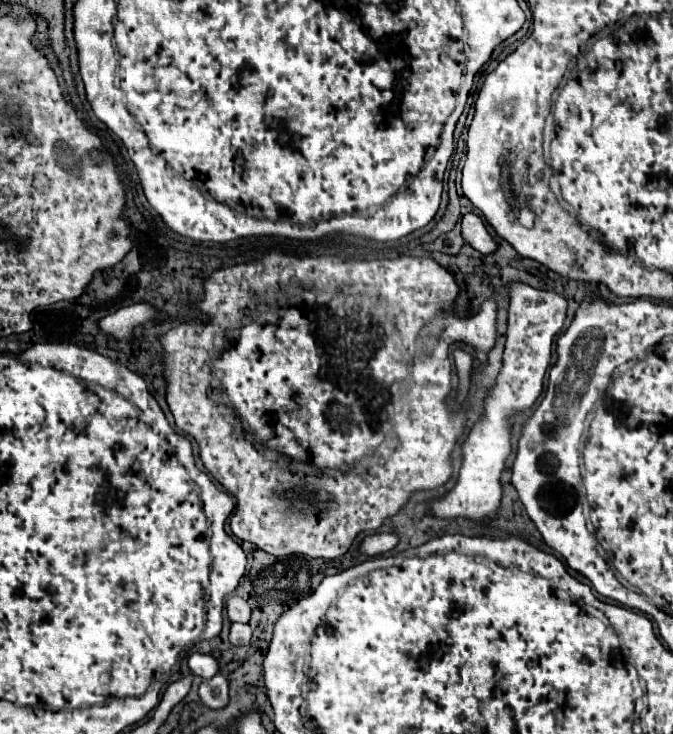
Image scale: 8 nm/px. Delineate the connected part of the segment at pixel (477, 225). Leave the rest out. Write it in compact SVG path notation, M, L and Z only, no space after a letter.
M466 213L462 217L462 237L468 245L472 245L482 255L490 255L498 247L496 241L492 239L492 235L488 233L484 221L474 213Z

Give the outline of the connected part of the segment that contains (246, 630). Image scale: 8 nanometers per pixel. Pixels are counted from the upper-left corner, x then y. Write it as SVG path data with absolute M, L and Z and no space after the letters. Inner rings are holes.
M232 623L232 627L230 627L230 643L232 645L248 645L250 643L250 637L252 637L250 625Z

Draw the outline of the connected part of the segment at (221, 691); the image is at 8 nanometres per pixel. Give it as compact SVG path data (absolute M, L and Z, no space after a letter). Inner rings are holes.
M216 675L210 681L202 681L198 687L200 703L208 709L224 709L228 705L228 679L224 675Z

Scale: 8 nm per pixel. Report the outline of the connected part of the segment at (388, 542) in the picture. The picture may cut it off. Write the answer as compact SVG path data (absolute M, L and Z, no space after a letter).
M374 533L368 535L362 545L360 551L366 555L382 555L386 551L392 551L398 545L398 535L394 533Z

